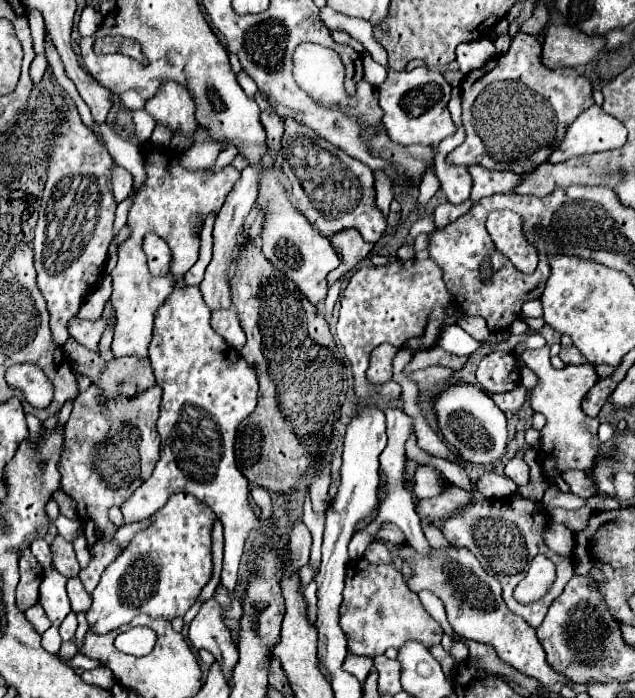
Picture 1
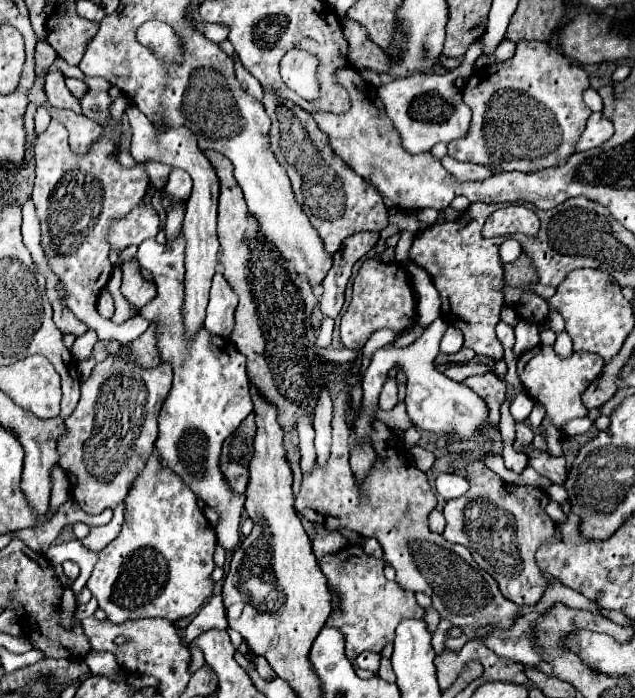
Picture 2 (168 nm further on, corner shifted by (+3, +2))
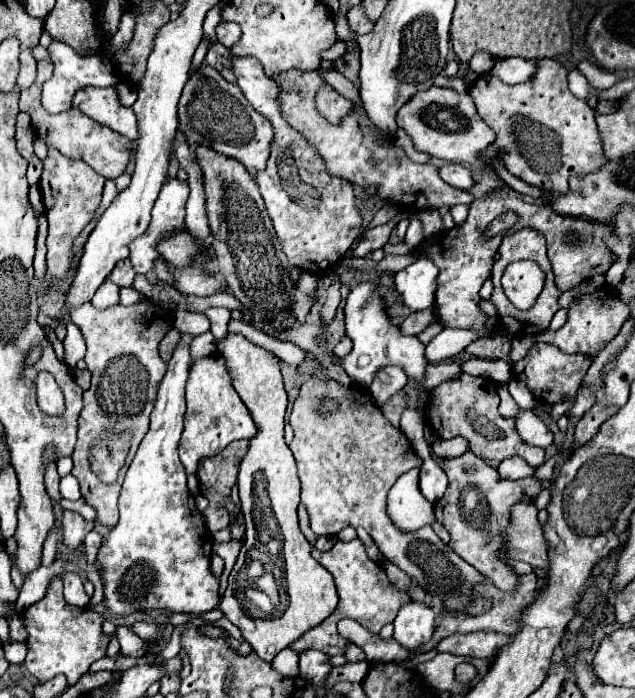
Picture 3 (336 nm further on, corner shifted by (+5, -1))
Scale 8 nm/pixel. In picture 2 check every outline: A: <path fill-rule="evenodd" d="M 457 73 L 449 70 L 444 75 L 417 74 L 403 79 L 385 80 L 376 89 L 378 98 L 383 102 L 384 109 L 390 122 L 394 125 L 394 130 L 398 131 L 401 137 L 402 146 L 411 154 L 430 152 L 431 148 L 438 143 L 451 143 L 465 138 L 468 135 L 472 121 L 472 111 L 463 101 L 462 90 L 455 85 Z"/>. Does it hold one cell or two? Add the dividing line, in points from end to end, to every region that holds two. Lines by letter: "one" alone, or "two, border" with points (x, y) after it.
A: one

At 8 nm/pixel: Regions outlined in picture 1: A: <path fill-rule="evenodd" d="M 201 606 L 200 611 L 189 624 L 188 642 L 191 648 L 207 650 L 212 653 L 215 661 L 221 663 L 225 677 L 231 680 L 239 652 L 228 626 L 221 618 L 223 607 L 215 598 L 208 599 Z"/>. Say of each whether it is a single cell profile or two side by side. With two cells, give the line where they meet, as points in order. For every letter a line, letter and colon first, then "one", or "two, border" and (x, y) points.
A: one

